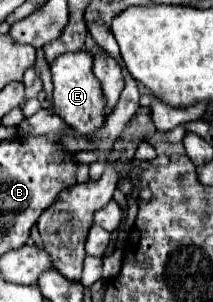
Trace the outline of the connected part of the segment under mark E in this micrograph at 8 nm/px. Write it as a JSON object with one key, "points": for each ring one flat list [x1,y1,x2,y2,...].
{"points":[[86,50,66,52,50,62,52,82,54,82,54,112,78,134,96,132,104,124,104,98,96,76,92,74,92,56]]}

